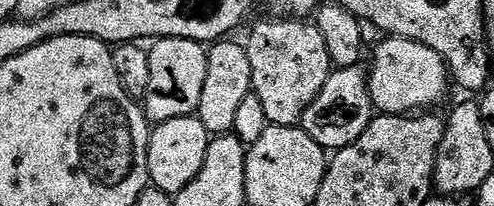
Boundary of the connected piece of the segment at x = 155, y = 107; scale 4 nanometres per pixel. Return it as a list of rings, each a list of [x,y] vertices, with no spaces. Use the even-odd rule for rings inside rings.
[[[160,37],[149,49],[149,83],[147,94],[141,99],[145,106],[148,122],[158,123],[169,119],[190,117],[198,110],[201,103],[201,87],[205,87],[205,71],[207,70],[207,49],[198,41],[181,39],[180,37]]]

